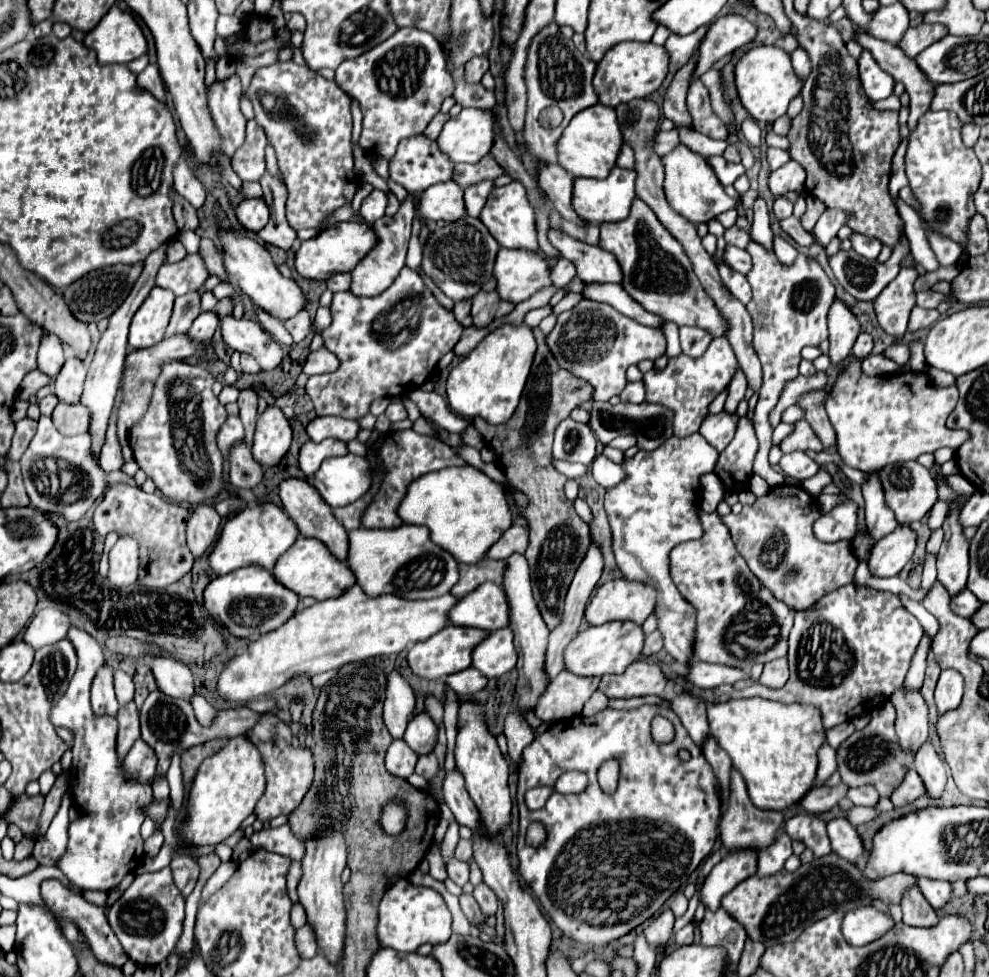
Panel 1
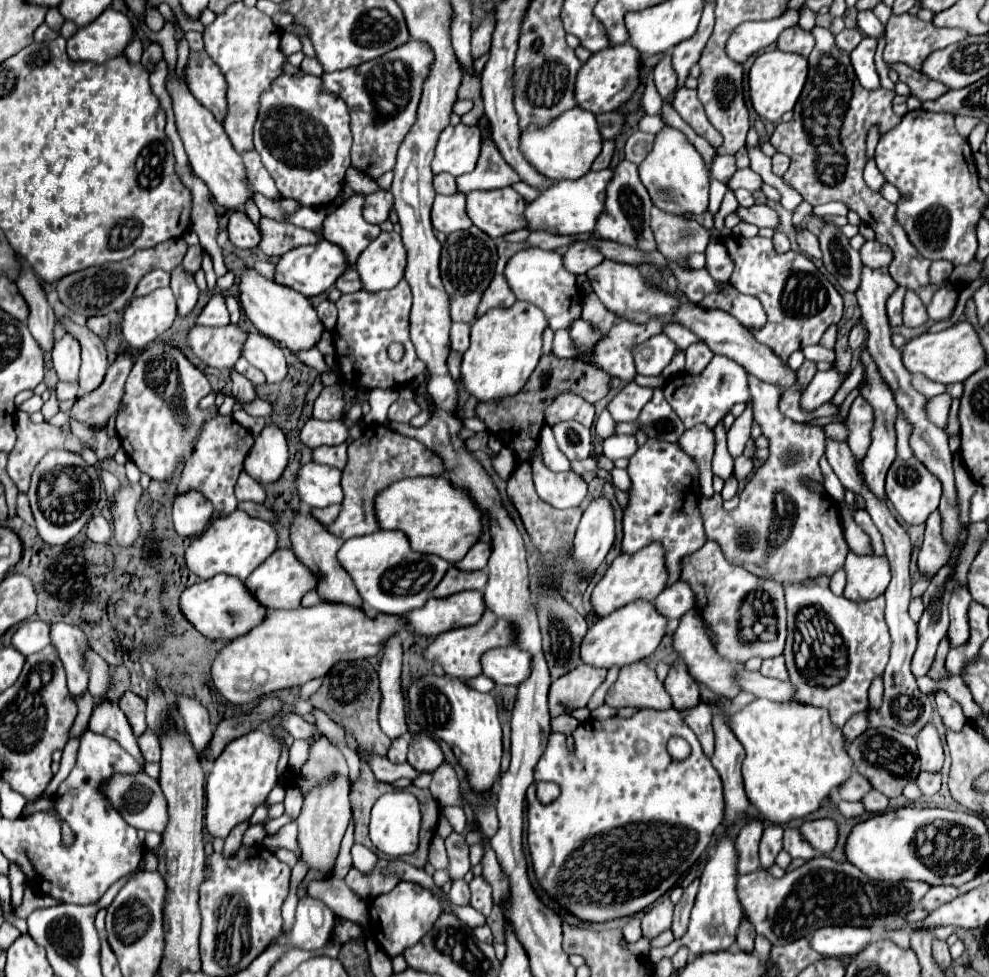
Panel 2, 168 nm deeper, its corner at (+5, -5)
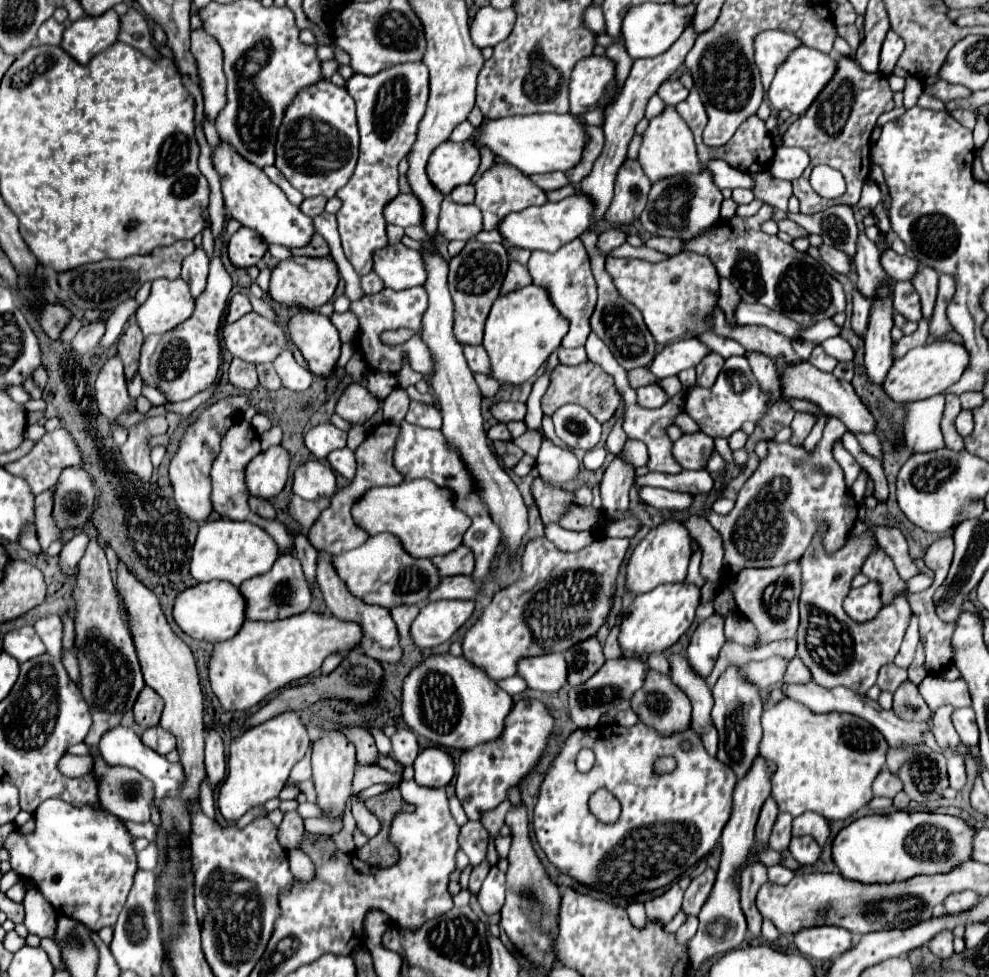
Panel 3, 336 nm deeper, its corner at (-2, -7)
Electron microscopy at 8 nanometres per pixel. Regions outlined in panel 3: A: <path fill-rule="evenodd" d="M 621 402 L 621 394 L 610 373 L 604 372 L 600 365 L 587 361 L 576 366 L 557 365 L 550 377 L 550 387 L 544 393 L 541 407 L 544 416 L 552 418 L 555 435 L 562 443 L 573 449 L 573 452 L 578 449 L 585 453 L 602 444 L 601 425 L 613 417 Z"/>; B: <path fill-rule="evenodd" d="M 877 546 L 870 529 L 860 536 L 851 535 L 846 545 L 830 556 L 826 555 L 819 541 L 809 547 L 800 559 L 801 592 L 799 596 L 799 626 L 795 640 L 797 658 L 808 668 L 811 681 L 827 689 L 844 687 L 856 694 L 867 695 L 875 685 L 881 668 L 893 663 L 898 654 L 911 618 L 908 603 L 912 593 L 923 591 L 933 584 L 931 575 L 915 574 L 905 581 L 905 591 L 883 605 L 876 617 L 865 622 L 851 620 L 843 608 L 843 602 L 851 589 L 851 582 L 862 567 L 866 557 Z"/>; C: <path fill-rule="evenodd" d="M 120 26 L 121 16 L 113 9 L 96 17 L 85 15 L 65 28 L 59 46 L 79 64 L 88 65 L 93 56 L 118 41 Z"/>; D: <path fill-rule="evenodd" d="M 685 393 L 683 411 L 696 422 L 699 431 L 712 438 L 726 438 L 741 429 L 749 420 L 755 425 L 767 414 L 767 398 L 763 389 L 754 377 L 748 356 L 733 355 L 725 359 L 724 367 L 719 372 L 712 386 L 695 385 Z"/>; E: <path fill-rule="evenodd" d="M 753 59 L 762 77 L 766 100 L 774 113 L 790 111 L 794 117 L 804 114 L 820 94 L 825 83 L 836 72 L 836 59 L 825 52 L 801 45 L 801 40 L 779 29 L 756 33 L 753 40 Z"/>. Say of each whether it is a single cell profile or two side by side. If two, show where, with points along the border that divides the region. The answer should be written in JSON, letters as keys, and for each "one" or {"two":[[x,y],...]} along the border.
{"A":{"two":[[550,416],[560,406],[566,403],[576,403],[601,424]]},"B":"one","C":"one","D":"one","E":{"two":[[800,45],[794,47],[776,66],[767,89]]}}

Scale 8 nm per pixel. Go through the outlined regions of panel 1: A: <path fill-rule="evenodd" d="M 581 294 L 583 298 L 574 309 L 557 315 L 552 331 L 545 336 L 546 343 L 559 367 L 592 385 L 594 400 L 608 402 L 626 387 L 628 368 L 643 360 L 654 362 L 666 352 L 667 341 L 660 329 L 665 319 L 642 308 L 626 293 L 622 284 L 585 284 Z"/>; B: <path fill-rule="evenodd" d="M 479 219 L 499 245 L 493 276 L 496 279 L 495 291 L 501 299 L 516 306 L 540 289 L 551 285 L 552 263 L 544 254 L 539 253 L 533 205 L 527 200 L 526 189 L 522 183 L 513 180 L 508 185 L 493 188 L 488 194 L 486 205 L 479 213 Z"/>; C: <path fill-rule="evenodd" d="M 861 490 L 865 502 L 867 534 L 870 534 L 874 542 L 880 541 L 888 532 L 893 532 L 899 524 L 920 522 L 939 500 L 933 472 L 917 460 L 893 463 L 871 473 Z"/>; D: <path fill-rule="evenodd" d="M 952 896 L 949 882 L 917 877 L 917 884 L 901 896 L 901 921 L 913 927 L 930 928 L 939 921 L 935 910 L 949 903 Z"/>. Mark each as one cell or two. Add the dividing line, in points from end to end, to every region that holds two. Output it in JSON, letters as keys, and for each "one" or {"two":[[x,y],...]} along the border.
{"A":{"two":[[583,298],[605,302],[641,324],[659,328]]},"B":{"two":[[499,248],[518,248],[538,252]]},"C":{"two":[[878,471],[878,480],[881,484],[884,502],[893,513],[898,524]]},"D":{"two":[[917,884],[922,895],[934,910]]}}

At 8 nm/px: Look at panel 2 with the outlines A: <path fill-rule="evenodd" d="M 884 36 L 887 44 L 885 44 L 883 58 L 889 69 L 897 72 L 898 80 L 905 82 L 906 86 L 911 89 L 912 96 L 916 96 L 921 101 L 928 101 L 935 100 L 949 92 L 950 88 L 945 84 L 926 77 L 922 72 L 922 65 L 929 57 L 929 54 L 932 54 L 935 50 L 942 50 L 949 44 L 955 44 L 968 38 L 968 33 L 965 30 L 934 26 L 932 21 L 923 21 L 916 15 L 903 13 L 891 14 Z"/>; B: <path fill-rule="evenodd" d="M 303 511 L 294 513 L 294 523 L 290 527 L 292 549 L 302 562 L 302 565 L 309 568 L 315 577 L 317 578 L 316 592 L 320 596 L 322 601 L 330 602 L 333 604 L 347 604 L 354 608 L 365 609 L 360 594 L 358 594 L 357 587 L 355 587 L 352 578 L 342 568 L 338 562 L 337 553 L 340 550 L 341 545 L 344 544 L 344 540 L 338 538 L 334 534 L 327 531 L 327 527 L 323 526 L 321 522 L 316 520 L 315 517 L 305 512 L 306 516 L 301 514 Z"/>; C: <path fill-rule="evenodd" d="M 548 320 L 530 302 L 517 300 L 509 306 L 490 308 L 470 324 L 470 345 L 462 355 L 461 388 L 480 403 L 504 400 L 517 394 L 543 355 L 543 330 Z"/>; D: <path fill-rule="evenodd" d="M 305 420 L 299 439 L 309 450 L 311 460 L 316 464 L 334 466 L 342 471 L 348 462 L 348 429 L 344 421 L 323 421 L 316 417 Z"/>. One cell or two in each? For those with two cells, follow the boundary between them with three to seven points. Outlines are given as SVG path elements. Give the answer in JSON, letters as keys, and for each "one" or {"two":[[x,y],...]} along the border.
{"A":{"two":[[888,66],[895,63],[904,63],[921,71]]},"B":"one","C":"one","D":{"two":[[345,443],[321,445],[310,452]]}}

